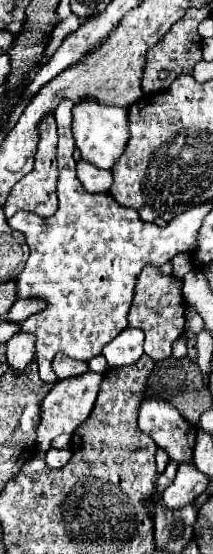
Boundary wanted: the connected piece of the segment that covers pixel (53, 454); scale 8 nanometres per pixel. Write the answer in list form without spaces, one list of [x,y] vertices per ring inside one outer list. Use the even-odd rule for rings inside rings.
[[[48,449],[46,451],[46,465],[50,469],[62,469],[72,457],[72,451],[70,449]]]

